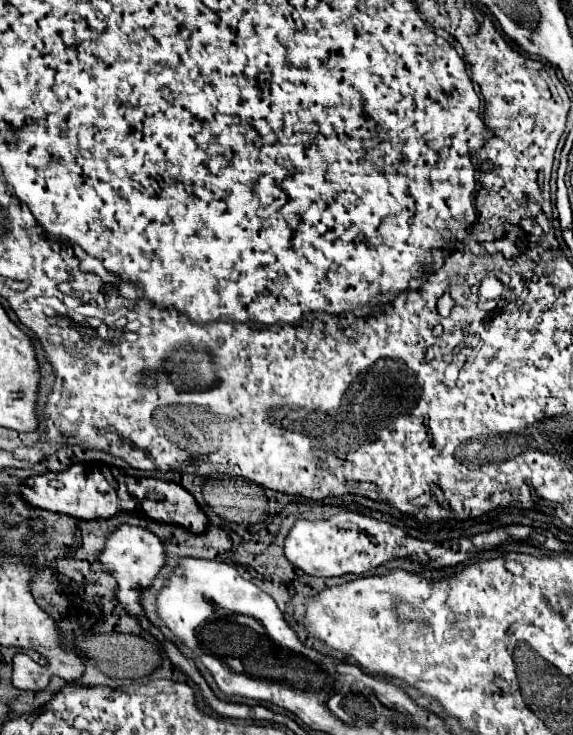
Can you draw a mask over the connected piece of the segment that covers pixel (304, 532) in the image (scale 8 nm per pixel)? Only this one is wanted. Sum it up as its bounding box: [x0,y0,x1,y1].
[284,511,410,577]

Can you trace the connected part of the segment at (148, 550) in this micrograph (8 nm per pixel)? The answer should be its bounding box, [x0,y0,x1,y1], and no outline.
[98,523,164,623]

